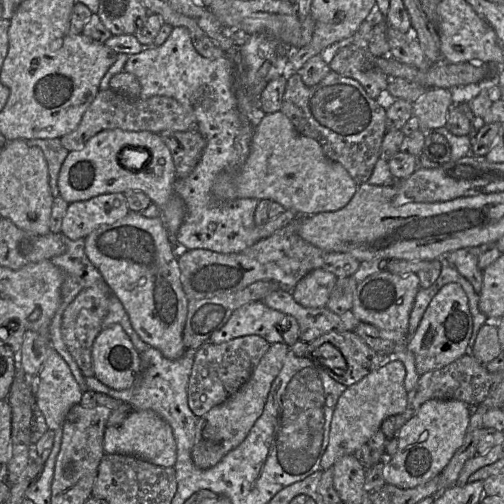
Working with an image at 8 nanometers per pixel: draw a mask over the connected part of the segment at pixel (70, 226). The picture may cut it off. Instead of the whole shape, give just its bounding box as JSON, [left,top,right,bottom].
[61,193,130,240]

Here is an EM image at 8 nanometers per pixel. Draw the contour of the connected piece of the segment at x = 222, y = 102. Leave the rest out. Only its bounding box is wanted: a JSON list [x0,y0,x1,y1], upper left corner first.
[124,27,292,254]

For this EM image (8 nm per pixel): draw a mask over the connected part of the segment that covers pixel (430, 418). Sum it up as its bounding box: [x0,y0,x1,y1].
[386,399,469,489]

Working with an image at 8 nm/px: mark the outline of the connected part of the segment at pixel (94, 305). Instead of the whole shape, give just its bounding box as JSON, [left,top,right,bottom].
[61,287,109,377]

